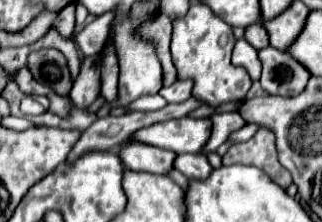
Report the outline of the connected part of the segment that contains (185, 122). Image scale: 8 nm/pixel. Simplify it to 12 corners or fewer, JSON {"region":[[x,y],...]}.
{"region":[[173,119],[131,139],[173,153],[201,153],[211,119]]}

